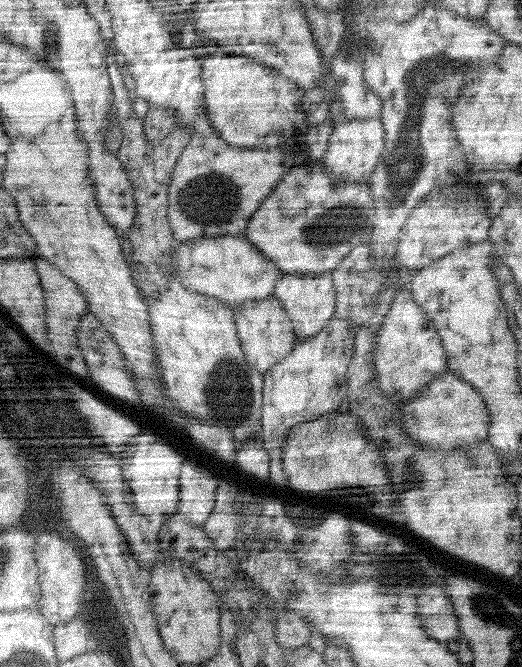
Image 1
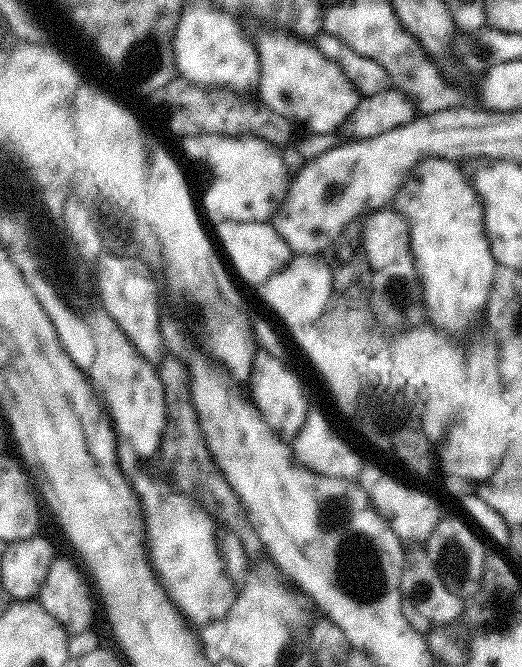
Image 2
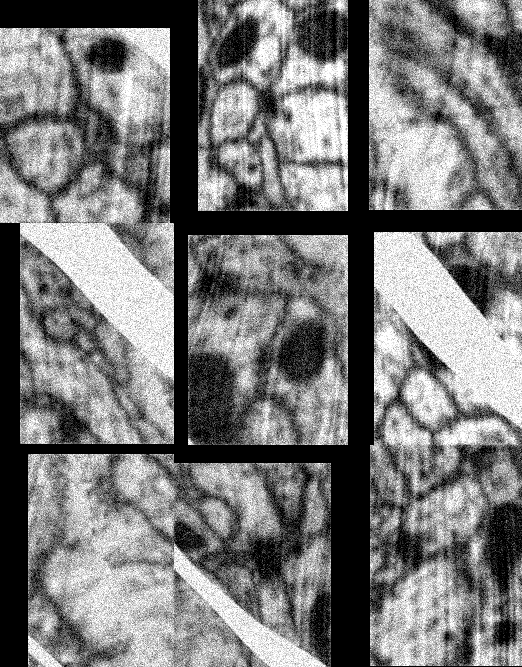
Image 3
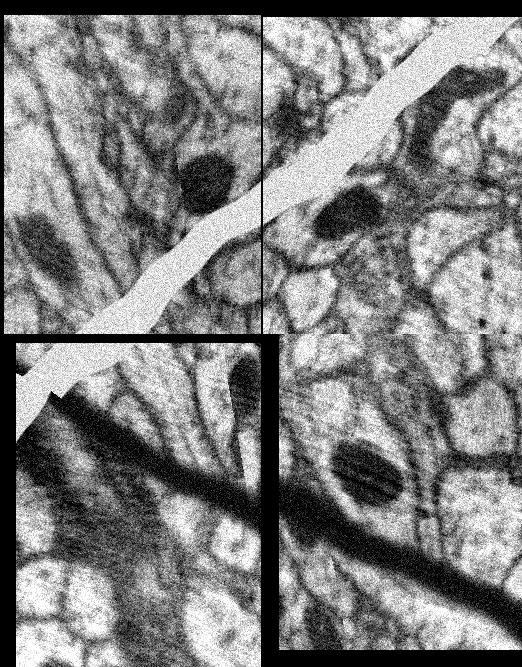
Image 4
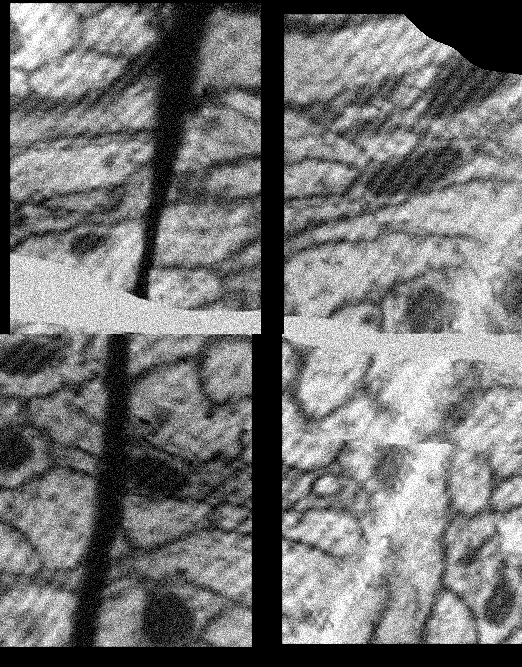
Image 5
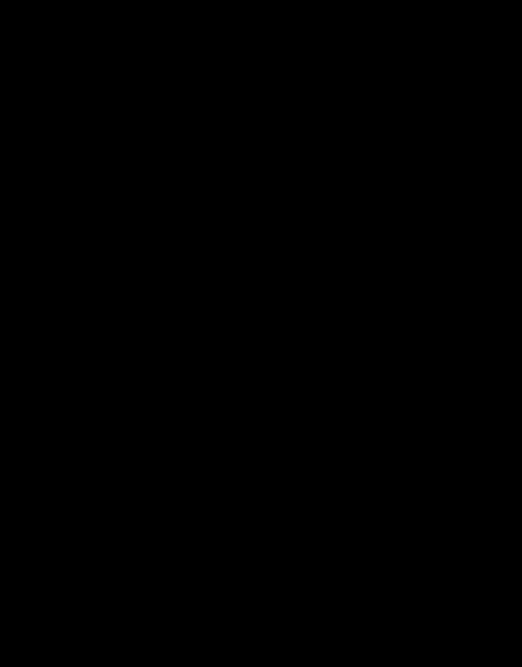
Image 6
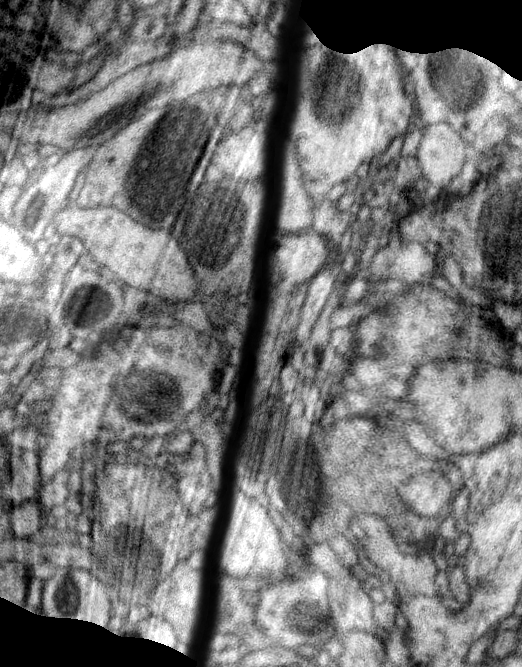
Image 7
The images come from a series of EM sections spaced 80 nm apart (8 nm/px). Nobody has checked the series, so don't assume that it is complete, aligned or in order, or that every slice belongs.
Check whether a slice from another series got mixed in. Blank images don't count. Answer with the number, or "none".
7

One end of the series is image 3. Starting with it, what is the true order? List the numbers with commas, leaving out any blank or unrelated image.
3, 1, 4, 5, 2

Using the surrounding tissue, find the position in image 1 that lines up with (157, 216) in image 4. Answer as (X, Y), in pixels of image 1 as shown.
(153, 177)

